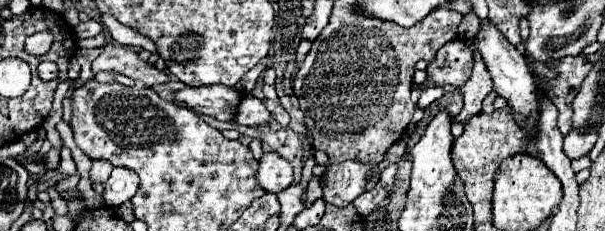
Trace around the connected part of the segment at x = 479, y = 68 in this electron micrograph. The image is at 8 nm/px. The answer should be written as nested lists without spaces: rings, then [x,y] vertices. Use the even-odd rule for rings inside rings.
[[[473,50],[473,58],[475,58],[473,74],[471,74],[471,78],[463,86],[459,86],[459,90],[463,94],[463,100],[465,100],[465,106],[459,112],[459,116],[455,118],[455,122],[463,122],[463,124],[481,110],[483,98],[493,90],[493,82],[491,82],[489,70],[487,70],[479,50]]]

